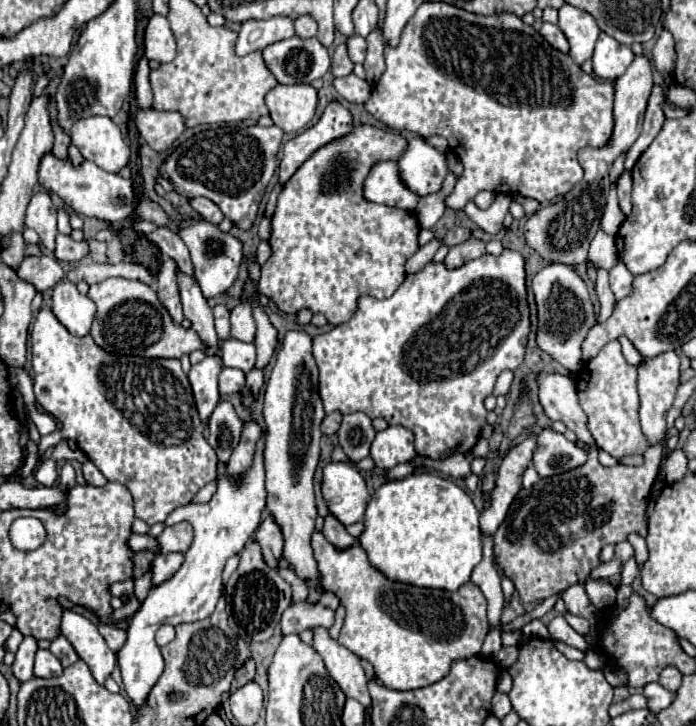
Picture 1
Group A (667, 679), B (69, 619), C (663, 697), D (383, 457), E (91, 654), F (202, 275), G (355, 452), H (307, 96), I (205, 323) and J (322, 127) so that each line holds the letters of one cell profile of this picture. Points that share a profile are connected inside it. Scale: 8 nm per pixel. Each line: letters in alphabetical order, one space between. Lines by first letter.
A
B E
C
D
F
G
H
I
J

